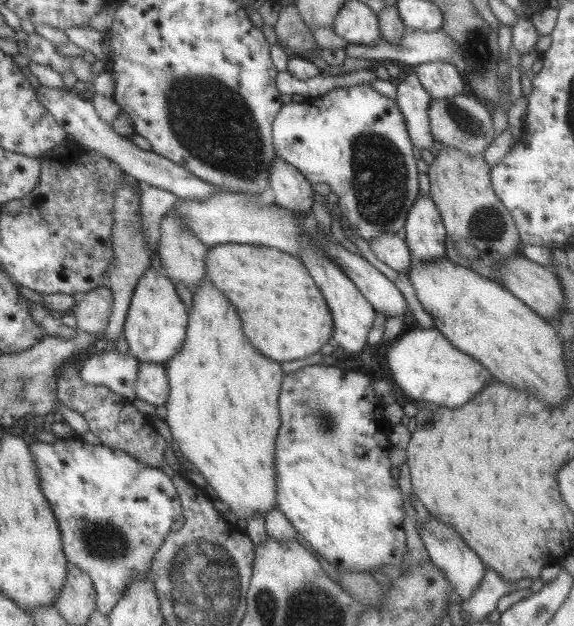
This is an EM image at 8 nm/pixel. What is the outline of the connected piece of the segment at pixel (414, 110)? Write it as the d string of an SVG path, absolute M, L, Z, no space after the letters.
M411 73L396 85L394 102L404 117L404 124L411 144L417 150L432 151L434 140L430 132L428 118L428 109L432 99L419 84L417 76Z

